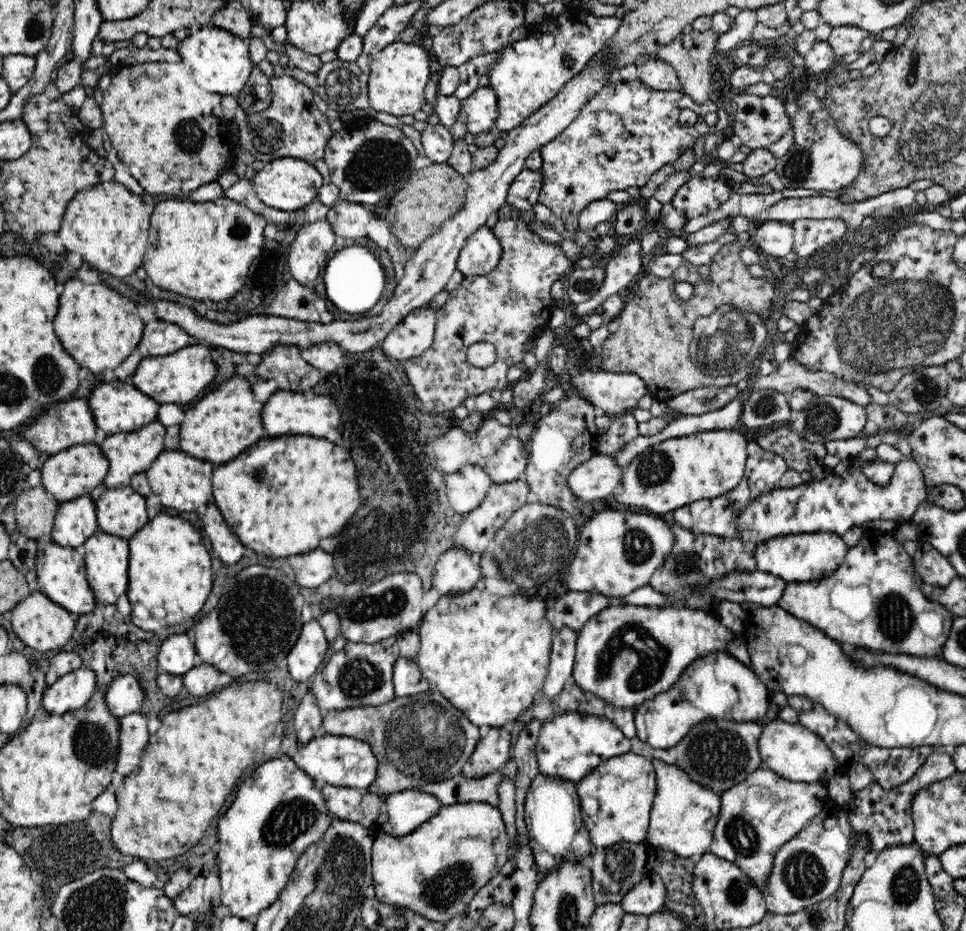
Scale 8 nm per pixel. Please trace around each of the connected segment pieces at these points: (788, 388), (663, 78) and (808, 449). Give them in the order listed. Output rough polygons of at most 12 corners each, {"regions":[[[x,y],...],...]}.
{"regions":[[[793,353],[776,372],[756,374],[748,387],[789,394],[806,389],[860,406],[872,402],[861,384],[810,370]],[[661,58],[640,69],[640,81],[655,90],[681,91],[677,70]],[[789,425],[754,441],[780,456],[787,469],[823,466],[824,443],[808,442]]]}

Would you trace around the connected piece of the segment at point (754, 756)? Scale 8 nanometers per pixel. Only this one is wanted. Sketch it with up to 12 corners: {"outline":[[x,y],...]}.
{"outline":[[700,720],[658,759],[717,794],[763,767],[762,722]]}

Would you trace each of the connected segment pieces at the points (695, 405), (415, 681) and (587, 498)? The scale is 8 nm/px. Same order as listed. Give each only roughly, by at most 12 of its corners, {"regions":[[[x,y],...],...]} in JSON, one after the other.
{"regions":[[[736,385],[686,391],[667,400],[681,415],[701,415],[726,406]],[[400,654],[392,689],[404,697],[432,688],[417,662]],[[598,454],[567,481],[581,502],[603,505],[624,469]]]}

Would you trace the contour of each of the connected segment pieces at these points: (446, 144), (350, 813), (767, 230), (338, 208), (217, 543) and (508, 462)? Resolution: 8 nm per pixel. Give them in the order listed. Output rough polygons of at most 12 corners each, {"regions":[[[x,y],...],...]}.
{"regions":[[[428,125],[421,132],[426,156],[446,163],[455,138],[447,126]],[[321,785],[336,819],[360,823],[362,789]],[[764,220],[752,230],[758,252],[780,258],[793,251],[791,223]],[[337,200],[327,213],[342,238],[366,236],[364,205]],[[204,508],[204,534],[218,558],[230,566],[244,546],[224,522],[220,510]],[[508,438],[483,470],[502,484],[523,478],[525,444]]]}

